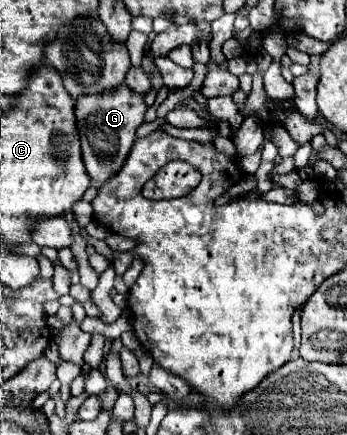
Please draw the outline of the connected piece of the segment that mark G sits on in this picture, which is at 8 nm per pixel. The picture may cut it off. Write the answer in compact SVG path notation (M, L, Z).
M126 85L118 87L114 93L80 97L76 101L76 125L82 141L82 159L94 187L100 189L106 181L110 181L110 177L114 177L114 173L122 169L136 141L136 129L144 123L144 113L144 97L132 93Z

